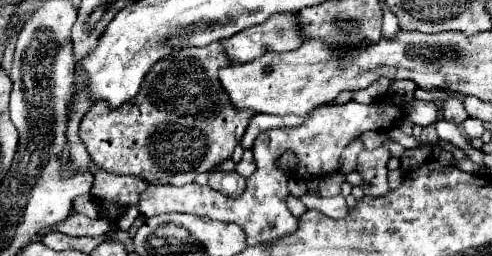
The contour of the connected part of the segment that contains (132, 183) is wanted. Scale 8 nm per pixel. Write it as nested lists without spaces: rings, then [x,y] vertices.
[[[98,171],[92,183],[92,197],[98,201],[100,217],[120,218],[126,207],[136,205],[146,183],[132,175],[112,175],[106,171]]]

